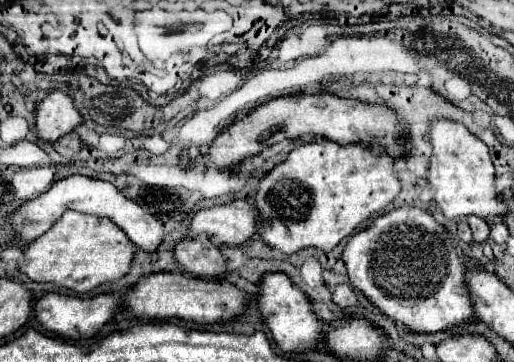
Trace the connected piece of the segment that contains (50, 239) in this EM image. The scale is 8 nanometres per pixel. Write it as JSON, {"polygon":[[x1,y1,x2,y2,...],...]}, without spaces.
{"polygon":[[69,209,45,235,27,247,21,271,31,281,53,283,73,293,87,293,101,283,117,281,127,275,131,271,133,253,135,245,111,219]]}

